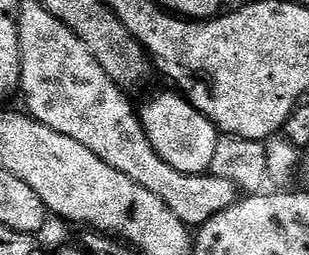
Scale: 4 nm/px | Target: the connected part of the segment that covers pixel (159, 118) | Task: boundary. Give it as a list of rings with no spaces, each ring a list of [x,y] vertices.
[[[179,92],[172,94],[156,94],[143,107],[139,107],[140,122],[144,126],[150,144],[154,144],[154,152],[183,174],[207,175],[212,168],[214,148],[218,148],[222,137],[216,126],[189,104]]]

